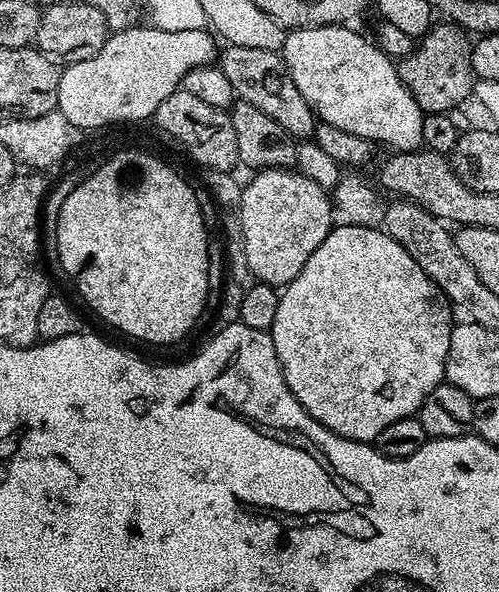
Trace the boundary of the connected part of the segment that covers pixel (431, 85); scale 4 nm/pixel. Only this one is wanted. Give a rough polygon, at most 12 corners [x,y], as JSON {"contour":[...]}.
{"contour":[[434,23],[397,73],[421,111],[452,113],[475,92],[470,37]]}

